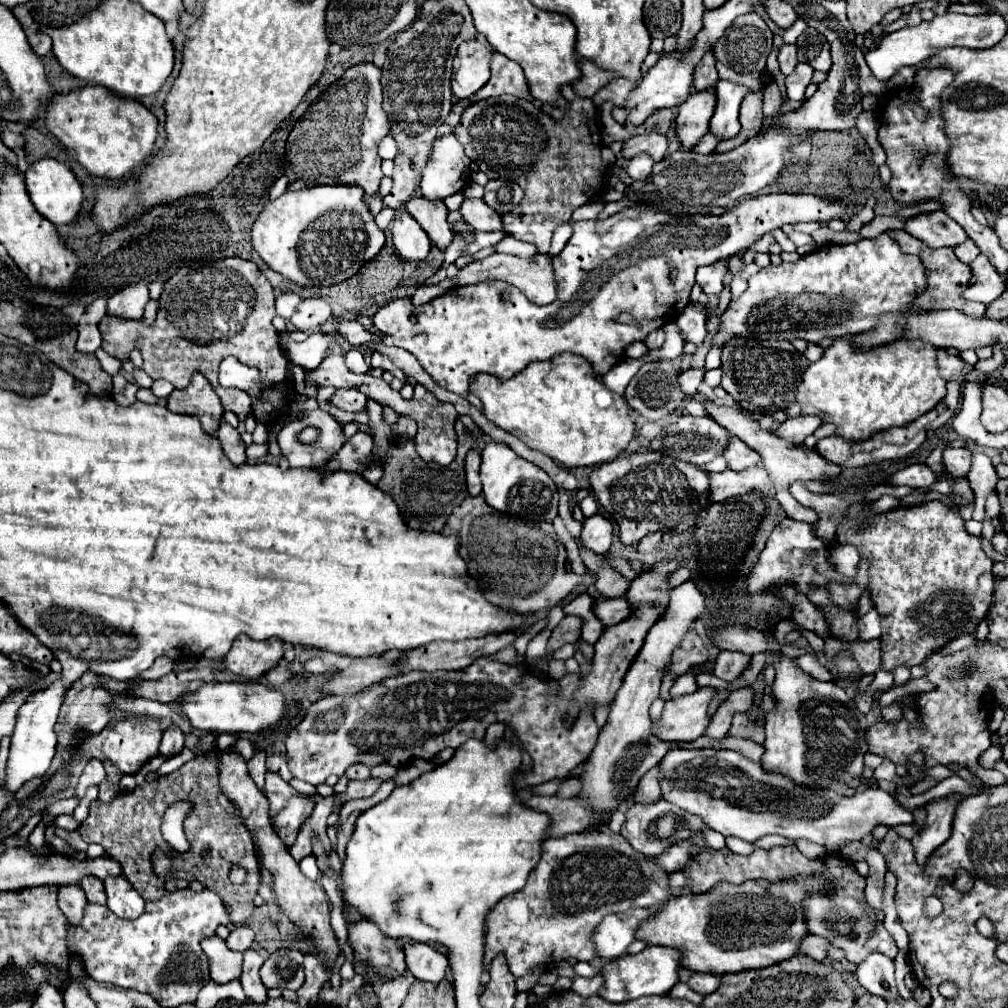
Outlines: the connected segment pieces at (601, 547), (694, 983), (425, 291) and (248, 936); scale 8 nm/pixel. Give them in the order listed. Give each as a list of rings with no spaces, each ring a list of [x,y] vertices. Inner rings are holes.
[[[594,515],[584,519],[580,539],[588,549],[604,555],[612,545],[612,535],[614,535],[614,525],[604,515]]]
[[[692,973],[690,981],[688,981],[690,989],[702,993],[702,995],[708,995],[708,993],[714,993],[720,985],[720,977],[718,975],[710,975],[710,973]]]
[[[447,277],[438,285],[420,285],[420,287],[414,291],[414,295],[412,295],[412,301],[414,301],[414,305],[428,303],[432,297],[438,297],[438,295],[442,295],[454,286],[454,277]]]
[[[234,927],[226,939],[228,947],[232,951],[240,951],[240,953],[248,951],[252,941],[254,941],[254,931],[250,927]]]

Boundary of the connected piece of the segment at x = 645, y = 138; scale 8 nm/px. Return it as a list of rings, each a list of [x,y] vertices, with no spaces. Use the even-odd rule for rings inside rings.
[[[652,131],[652,133],[644,133],[644,135],[628,139],[622,145],[622,157],[632,159],[638,153],[648,153],[652,155],[654,161],[662,161],[666,157],[666,149],[668,149],[666,137],[660,135],[658,131]]]

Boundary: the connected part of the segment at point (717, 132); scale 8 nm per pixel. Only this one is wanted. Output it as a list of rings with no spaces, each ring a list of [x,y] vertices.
[[[720,79],[716,85],[716,111],[714,117],[710,119],[710,133],[718,139],[730,139],[734,135],[740,133],[740,121],[738,121],[738,109],[740,103],[744,99],[744,95],[748,95],[750,89],[744,85],[734,85],[730,81]]]

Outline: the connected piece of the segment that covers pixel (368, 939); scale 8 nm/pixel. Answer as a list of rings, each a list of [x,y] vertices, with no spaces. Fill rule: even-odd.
[[[350,921],[348,941],[354,949],[356,959],[366,961],[366,969],[372,971],[378,979],[396,979],[398,975],[406,973],[404,951],[372,921]]]

